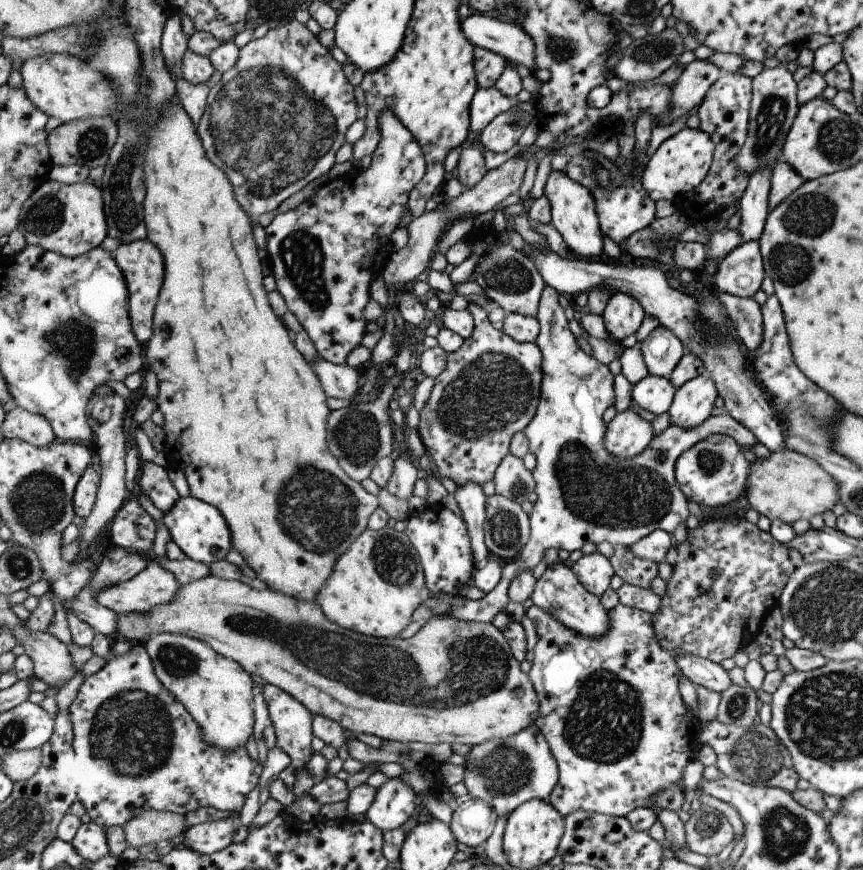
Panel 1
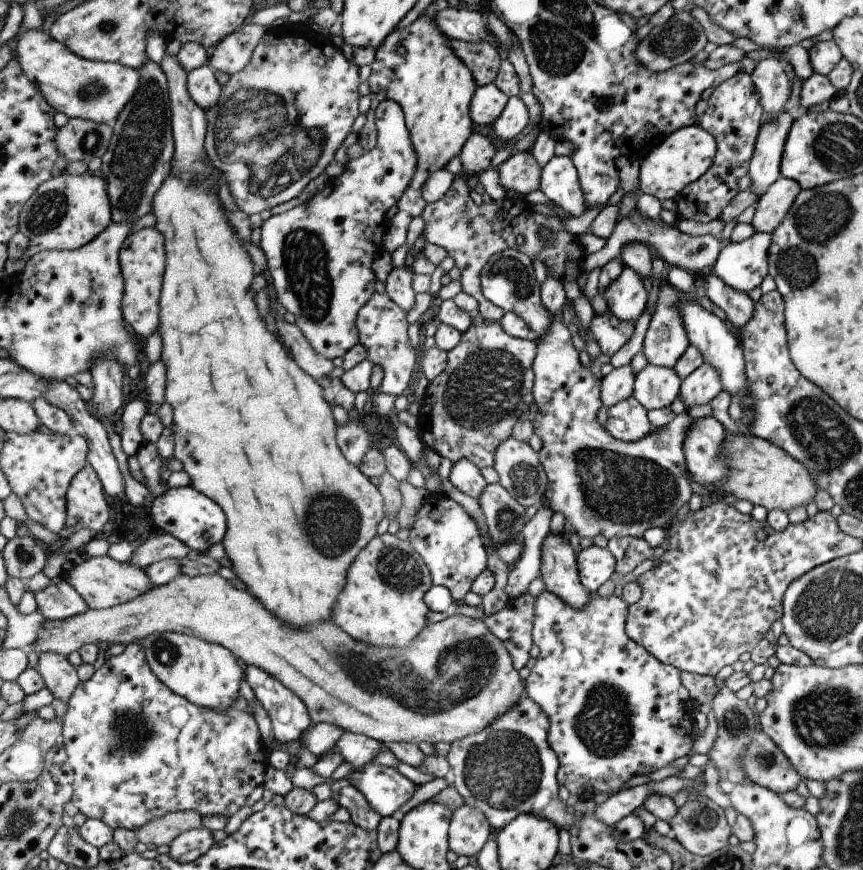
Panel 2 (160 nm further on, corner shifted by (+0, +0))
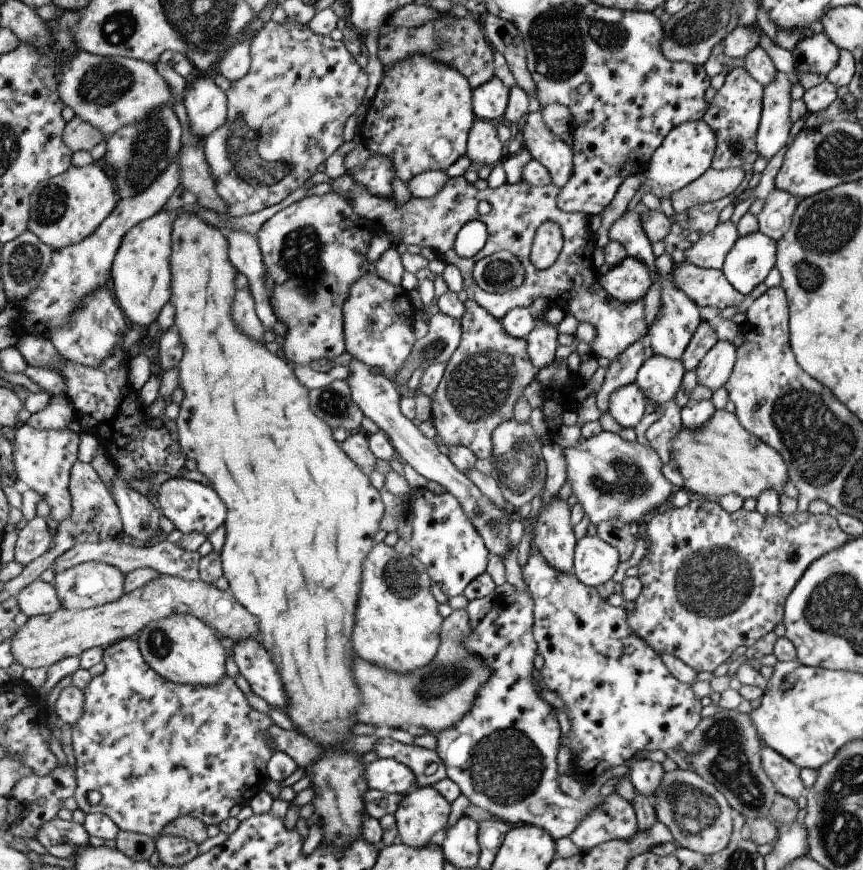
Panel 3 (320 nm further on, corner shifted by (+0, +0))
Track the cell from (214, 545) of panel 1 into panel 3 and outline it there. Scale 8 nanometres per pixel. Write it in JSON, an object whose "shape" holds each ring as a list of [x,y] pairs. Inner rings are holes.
{"shape":[[[171,476],[160,485],[156,494],[164,516],[182,533],[202,532],[208,536],[213,530],[217,530],[219,526],[226,523],[227,506],[219,498],[217,491],[209,485],[201,484],[190,478]]]}

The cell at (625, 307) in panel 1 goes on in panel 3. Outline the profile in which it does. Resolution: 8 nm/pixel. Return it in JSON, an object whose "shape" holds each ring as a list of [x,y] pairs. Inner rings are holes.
{"shape":[[[626,256],[617,266],[612,266],[600,278],[600,286],[619,302],[641,299],[651,283],[648,266],[630,256]]]}

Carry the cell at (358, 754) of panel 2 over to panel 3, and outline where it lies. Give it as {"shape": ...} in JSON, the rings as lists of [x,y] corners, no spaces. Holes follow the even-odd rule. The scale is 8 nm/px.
{"shape":[[[382,733],[375,752],[380,759],[395,759],[409,766],[421,787],[435,786],[449,777],[446,764],[436,750],[397,742]]]}

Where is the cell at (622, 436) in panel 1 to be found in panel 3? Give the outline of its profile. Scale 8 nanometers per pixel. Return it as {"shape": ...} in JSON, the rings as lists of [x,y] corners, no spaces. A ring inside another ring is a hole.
{"shape":[[[633,382],[609,395],[608,413],[621,428],[633,428],[648,411],[649,405],[649,400]]]}

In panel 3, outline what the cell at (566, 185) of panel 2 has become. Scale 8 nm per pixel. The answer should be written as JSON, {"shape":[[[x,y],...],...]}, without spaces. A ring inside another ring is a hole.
{"shape":[[[541,110],[528,114],[522,136],[531,158],[545,165],[558,190],[563,188],[572,173],[572,149],[549,130]]]}

